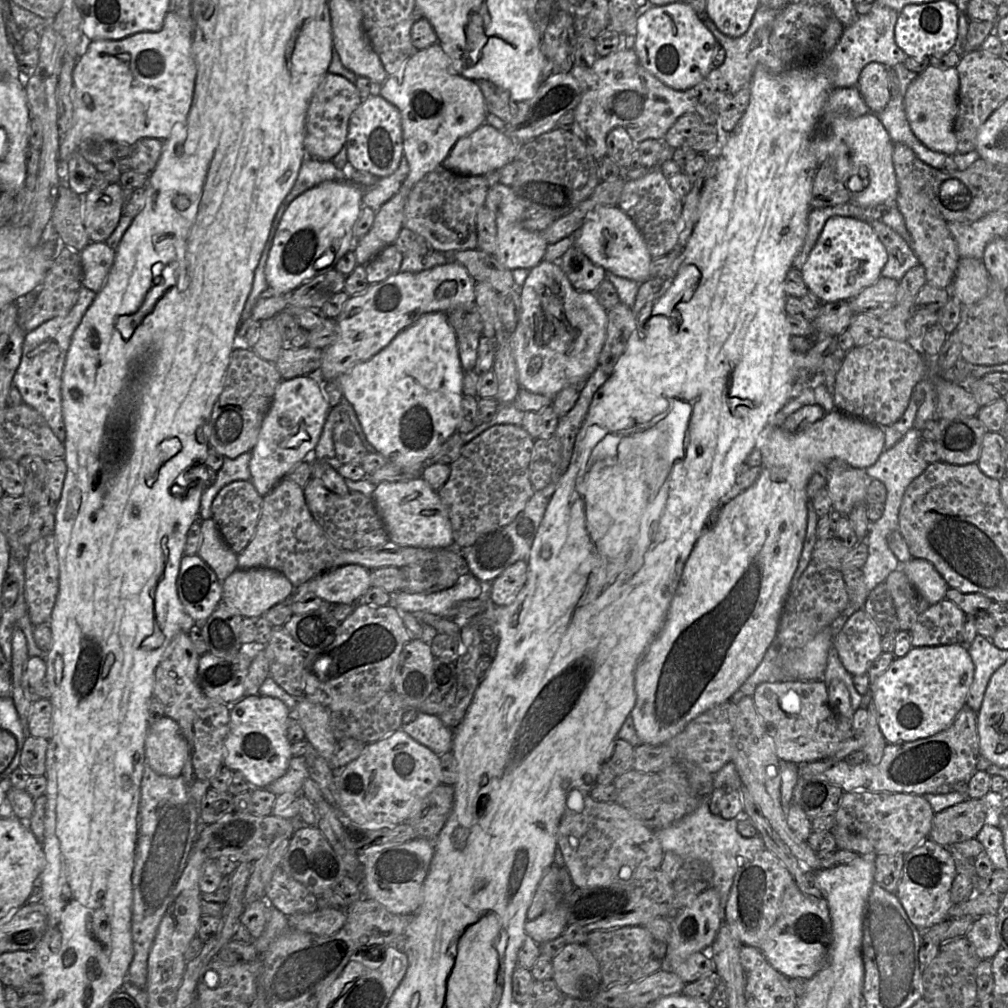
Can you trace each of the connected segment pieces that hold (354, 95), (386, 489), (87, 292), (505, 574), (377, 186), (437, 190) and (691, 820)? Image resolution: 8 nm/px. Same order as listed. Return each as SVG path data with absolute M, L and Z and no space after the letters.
M326 73L309 102L304 125L305 157L331 161L345 145L350 116L362 99L353 83L346 78Z
M421 476L397 482L381 481L371 497L389 541L418 548L447 548L455 545L447 507Z
M82 286L76 304L67 315L54 317L27 333L23 342L21 361L13 376L12 384L19 390L22 402L44 417L54 435L62 443L65 440L61 403L62 373L73 333L96 295L94 291Z
M519 560L507 567L488 587L489 599L497 606L511 604L527 580L527 561Z
M404 155L393 174L380 178L374 185L362 188L362 204L377 212L400 189L409 173L409 164Z
M440 165L411 189L404 206L403 228L421 235L432 250L444 254L477 249L476 215L485 206L488 189L484 175L460 175Z
M701 800L697 808L690 814L666 828L654 831L664 853L673 851L683 860L686 858L700 859L711 866L713 876L710 887L716 889L719 894L722 923L736 872L756 853L766 849L759 835L751 838L741 836L737 831L737 824L738 818L727 820L720 815L714 815L710 812L709 800Z

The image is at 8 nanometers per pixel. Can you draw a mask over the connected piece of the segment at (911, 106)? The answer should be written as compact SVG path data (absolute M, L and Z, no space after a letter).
M929 66L910 83L904 96L904 110L911 130L932 151L953 156L957 153L954 122L958 112L959 74L956 67Z

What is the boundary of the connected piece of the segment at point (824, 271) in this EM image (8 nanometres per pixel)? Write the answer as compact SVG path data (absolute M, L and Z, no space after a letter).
M831 217L826 221L801 274L808 291L822 303L849 301L881 277L887 260L886 249L870 223L851 217Z

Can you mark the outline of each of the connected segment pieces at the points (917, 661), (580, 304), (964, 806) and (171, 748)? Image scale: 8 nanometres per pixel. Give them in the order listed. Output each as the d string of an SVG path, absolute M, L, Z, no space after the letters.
M966 644L912 647L904 657L895 657L888 669L871 684L878 725L887 743L911 742L947 729L966 705L973 677L974 663Z
M542 261L529 271L523 286L519 289L521 297L521 314L512 334L512 350L516 362L518 382L522 389L554 398L556 394L570 385L582 385L598 367L598 358L606 340L607 311L598 303L593 292L580 292L573 288L558 262Z
M986 798L967 799L936 813L929 837L944 847L976 838L990 814Z
M164 716L149 725L145 739L146 763L157 774L167 777L182 775L187 757L187 742L178 723Z

